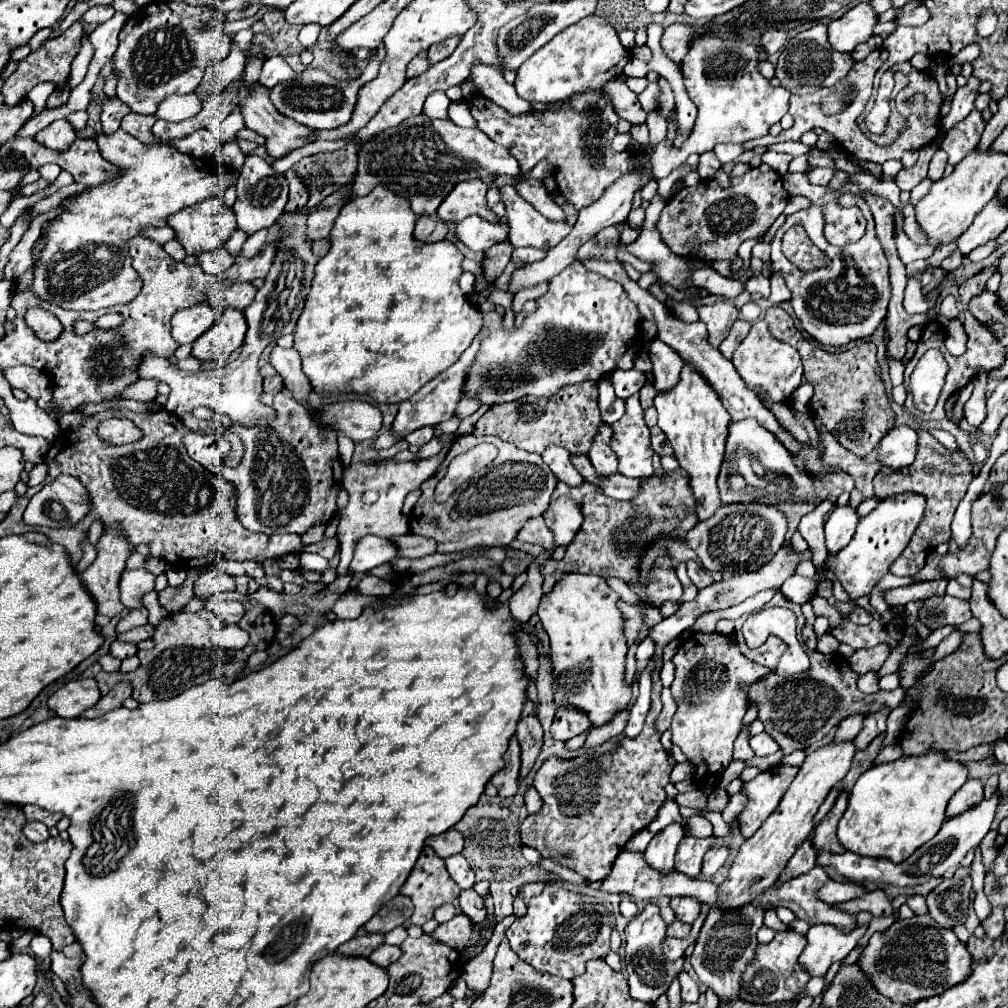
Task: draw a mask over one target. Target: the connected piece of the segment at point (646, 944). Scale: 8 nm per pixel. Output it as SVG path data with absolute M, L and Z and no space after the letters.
M647 905L639 915L631 919L631 923L625 929L625 965L627 965L629 995L637 1001L655 1003L663 993L667 993L673 979L677 979L679 973L683 971L683 959L667 961L663 957L661 943L665 939L665 929L667 925L659 915L657 905Z

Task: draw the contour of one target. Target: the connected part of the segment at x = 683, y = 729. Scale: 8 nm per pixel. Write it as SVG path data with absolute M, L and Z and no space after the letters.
M693 633L679 645L671 663L675 665L671 693L679 705L669 727L673 735L671 741L673 745L679 745L695 765L695 777L699 777L703 785L713 785L731 761L733 741L737 739L741 719L747 713L747 693L741 687L755 683L771 669L743 657L737 643L731 645L727 637L719 633Z

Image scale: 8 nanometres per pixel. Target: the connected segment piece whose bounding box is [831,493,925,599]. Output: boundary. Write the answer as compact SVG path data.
M897 495L881 501L875 511L863 517L857 525L857 531L851 543L833 559L831 575L843 585L845 593L851 599L859 599L871 593L875 583L889 573L889 565L903 553L911 535L915 533L925 511L925 499L921 495Z

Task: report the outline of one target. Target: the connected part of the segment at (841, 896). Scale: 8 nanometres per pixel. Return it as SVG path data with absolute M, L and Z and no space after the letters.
M827 881L817 897L827 903L827 905L835 905L835 903L843 903L843 901L849 901L849 899L855 899L855 897L861 897L865 895L865 891L861 891L861 887L853 885L853 883L833 883L833 881Z

